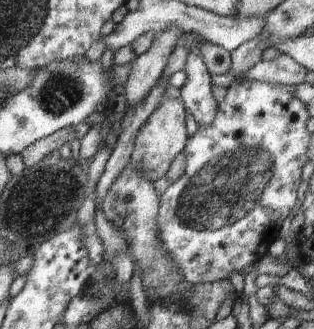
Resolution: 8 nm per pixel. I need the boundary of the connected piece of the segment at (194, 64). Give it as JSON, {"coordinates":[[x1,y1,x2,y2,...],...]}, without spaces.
{"coordinates":[[195,32,185,34,185,47,189,49,189,55,183,69,187,78,180,89,180,99,187,113,193,115,199,125,209,126,215,119,218,103,211,92,212,75,202,58,201,39,203,37]]}

